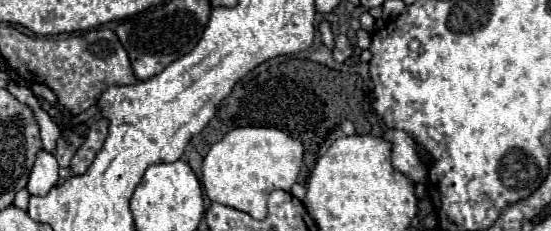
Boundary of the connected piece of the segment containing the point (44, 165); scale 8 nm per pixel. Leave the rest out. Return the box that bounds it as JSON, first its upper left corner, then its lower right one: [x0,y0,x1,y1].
[27,149,59,197]

